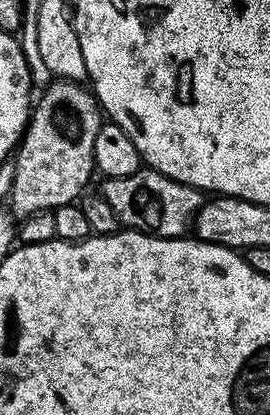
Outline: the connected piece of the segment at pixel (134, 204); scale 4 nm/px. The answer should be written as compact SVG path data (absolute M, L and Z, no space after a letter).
M149 168L132 172L132 176L116 176L115 178L102 178L100 193L104 200L108 200L110 207L116 212L119 223L123 227L138 230L142 234L151 234L157 238L181 238L193 227L194 217L198 214L204 201L203 191L188 184L180 184L168 176Z

